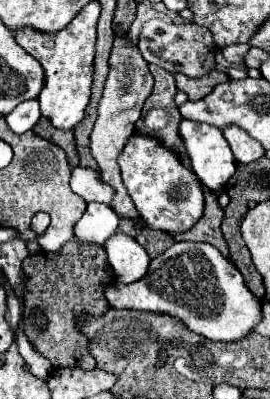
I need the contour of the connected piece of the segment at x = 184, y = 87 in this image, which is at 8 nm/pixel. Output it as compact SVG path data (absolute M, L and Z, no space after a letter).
M211 70L209 74L201 76L201 78L189 78L183 74L175 74L175 82L177 82L177 90L185 92L189 96L189 100L201 100L203 96L207 96L207 92L211 92L211 88L223 80L229 80L223 72L219 70Z

